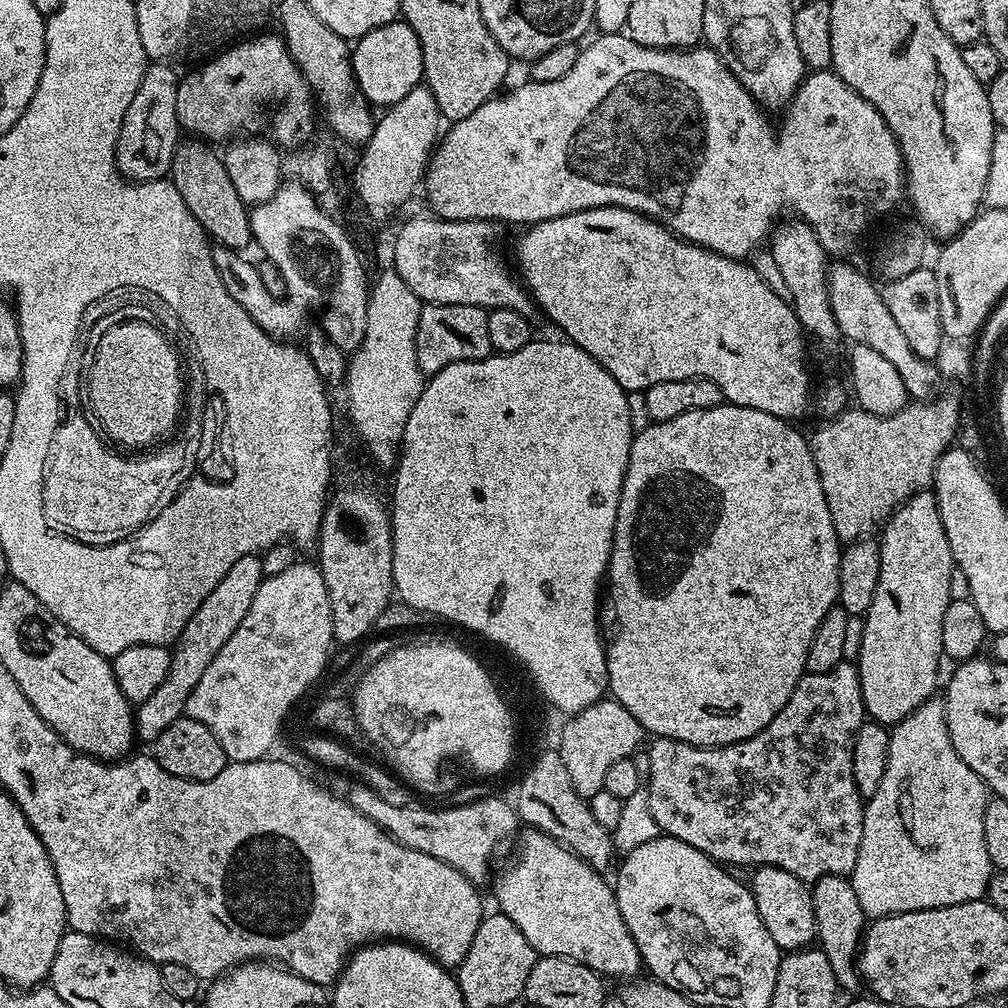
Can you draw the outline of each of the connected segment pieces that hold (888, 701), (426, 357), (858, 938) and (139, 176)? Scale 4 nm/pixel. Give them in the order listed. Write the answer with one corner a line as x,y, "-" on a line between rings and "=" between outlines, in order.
925,490
917,492
904,504
893,512
888,523
882,529
882,535
879,537
880,545
880,569
878,570
878,586
874,590
874,602
870,602
870,610
864,613
862,619
864,621
864,629
862,630
862,642
860,643
860,654
855,661
856,671
860,673
860,689
864,695
864,711
875,723
885,726
895,726
902,722
914,710
918,710
918,706
922,706
925,702
933,699
937,695
936,679
940,676
940,660
944,656
944,647
942,646
942,618
946,614
946,606
950,606
950,602
954,598
952,592
952,572
954,576
954,565
952,562
952,551
950,550
950,542
946,542
946,530
942,526
942,514
938,510
938,502
935,495
931,491
=
424,304
416,327
416,357
425,377
437,376
446,366
493,355
490,330
486,327
489,309
453,304
=
823,876
811,885
814,902
814,922
819,947
824,949
830,962
830,970
834,970
837,989
844,988
848,994
856,994
862,988
862,977
858,967
860,945
866,931
866,917
862,910
862,902
858,902
858,894
854,894
851,879
846,876
=
152,62
144,69
138,94
130,101
116,136
116,168
129,182
162,180
171,173
172,159
182,140
178,118
178,86
181,77
171,63

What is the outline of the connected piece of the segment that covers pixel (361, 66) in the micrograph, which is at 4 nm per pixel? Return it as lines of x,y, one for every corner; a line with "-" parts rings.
403,19
392,20
386,26
378,26
355,41
352,48
352,69
366,100
372,106
391,106
402,102
410,90
417,88
424,79
422,46
418,34

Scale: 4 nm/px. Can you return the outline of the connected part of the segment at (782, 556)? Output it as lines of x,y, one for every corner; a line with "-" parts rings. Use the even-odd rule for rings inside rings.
721,402
718,406
707,408
706,410
690,410
686,414
678,414
678,418
670,418
666,422
653,422
646,430
635,433
630,446
630,458
628,459
628,469
624,475
624,485
622,494
618,502
618,518
614,526
614,538
612,539
612,553
608,559
608,570
606,573
606,612
612,615
612,633
607,633
606,647
606,670
608,671
608,692
611,699
617,700
634,718
638,718
640,727
645,733
659,738
665,736
678,742
693,744
699,748
725,748
728,744
737,744
743,740
754,738
790,702
790,694
800,684
800,677
806,672
806,654
810,654
810,642
814,642
814,633
818,630
818,625
822,623
822,618
831,608
837,607
840,599
840,553
842,542
834,530
834,518
830,518
830,506
826,506
826,494
822,494
822,482
818,474
818,466
814,466
812,457
812,445
796,428
791,428
787,419
766,414
762,410
753,408
743,408
737,404

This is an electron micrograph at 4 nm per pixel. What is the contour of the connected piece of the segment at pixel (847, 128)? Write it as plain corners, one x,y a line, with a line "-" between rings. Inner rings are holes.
619,32
610,33
608,35
597,35
597,40
592,40
586,46
580,48
578,54
578,62
574,62
572,69
566,73
563,78
558,78
558,82
538,82
532,80
527,82
528,84
520,84
513,92
505,91
503,94
497,94
492,99
487,100
482,106
478,106
478,110
474,110
474,114
470,114
467,118
455,121
451,125
452,128
441,135
433,153
431,160
428,161
428,171
424,173
424,179
422,181
423,191
428,191
428,204
433,213
439,219
442,220
490,220
493,222
501,222
500,220
509,220
512,224
524,224
523,226
531,226
542,222
543,220
553,220
559,216
565,216
566,214
574,214
575,212
581,212
582,210
590,210
591,208
625,208
626,210
634,210
640,212
644,216
649,216
651,220
659,220
664,227
669,228
675,236
680,236
683,240
689,240
691,244
701,244
704,248
710,249
711,252
717,252
723,256
728,256
731,260
744,260
751,257
753,253
761,247
760,244
769,239
773,233
773,229
776,228
778,221
783,217
783,212
787,208
793,208
795,215
802,219
812,228
814,234
821,242
821,246
829,257
832,258
844,258
848,251
855,246
860,240
860,235
875,222
879,216
884,216
887,212
892,212
896,208
896,203
901,199
902,201
906,196
906,173
904,170
904,159
900,153
900,147
898,142
894,138
894,134
890,130
890,126
886,126
886,122
882,118
882,114
878,114
878,110
874,110
874,106
870,106
866,102
866,98
862,98
856,91
850,86
846,86
846,82
842,82
842,78
836,75
831,70
816,70
811,74
805,75
804,81
800,84
799,90
796,92
796,97
790,101
787,108
783,109
782,116
784,121
780,124
780,129
777,132
772,132
772,128
768,125
765,109
761,108
752,95
750,95
741,84
738,82
738,78
734,78
734,74
730,74
730,70
720,60
720,56
717,52
712,51
707,46
697,46
694,48
685,48
683,50
677,50
674,48
647,48
642,46
638,42
634,42
632,37
627,34
621,34

